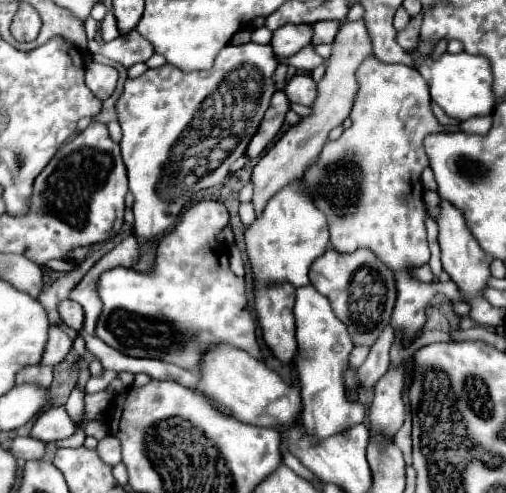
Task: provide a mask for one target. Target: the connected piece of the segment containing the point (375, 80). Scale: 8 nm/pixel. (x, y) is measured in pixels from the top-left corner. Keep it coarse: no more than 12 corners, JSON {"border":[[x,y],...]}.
{"border":[[368,56],[352,126],[304,174],[332,248],[396,274],[404,344],[453,281],[428,264],[422,140],[444,128],[410,66]]}

